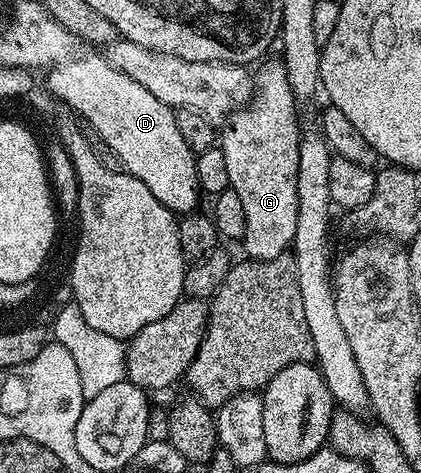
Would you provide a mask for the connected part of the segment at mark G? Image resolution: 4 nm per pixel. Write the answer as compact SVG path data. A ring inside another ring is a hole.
M281 60L263 62L253 78L253 94L247 105L235 110L220 133L220 148L226 158L229 188L241 198L246 214L242 248L251 260L268 261L281 256L292 244L298 221L298 147L302 128L296 117L296 100Z

